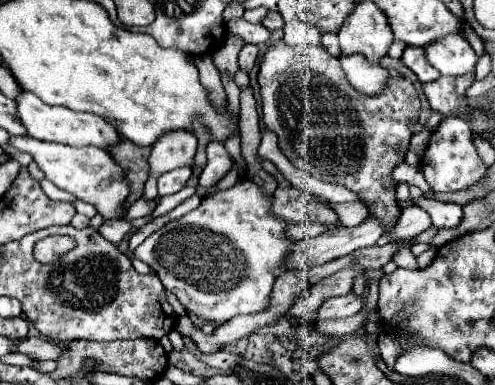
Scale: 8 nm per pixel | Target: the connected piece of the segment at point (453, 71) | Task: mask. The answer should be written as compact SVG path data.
M446 35L436 43L424 47L428 63L436 67L442 75L464 75L474 69L476 53L462 35Z

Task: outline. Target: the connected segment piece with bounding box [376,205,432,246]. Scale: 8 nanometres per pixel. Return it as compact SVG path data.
M411 205L403 209L396 227L392 227L392 231L384 233L378 239L377 245L383 246L392 241L400 241L400 239L415 238L422 232L428 230L432 225L430 215L417 205Z

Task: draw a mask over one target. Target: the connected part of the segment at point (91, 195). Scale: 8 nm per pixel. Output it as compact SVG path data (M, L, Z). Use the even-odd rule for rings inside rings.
M16 135L10 139L10 143L16 149L30 153L48 181L52 181L58 189L64 189L74 197L94 205L104 219L118 219L124 215L122 203L128 195L128 181L108 151L100 147L68 147L64 143L44 143L42 139L32 139L28 135Z

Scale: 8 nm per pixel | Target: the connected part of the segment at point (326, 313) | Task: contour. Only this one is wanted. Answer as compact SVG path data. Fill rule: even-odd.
M348 293L348 295L342 295L342 297L332 297L332 299L328 299L320 305L320 311L318 311L316 319L352 317L360 311L360 307L362 307L362 299L356 297L354 293Z

